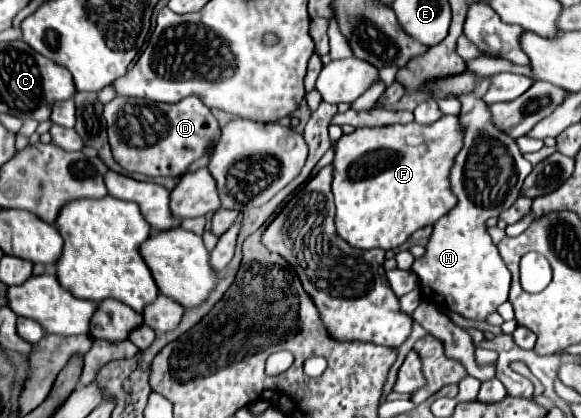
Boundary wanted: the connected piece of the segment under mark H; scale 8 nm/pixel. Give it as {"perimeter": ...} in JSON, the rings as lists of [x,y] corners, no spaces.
{"perimeter":[[[481,77],[473,91],[457,97],[461,101],[459,123],[463,127],[463,149],[455,157],[449,173],[457,205],[435,221],[423,257],[415,259],[411,267],[421,281],[423,301],[445,305],[449,311],[481,321],[507,301],[511,285],[511,273],[493,245],[485,221],[513,205],[521,193],[523,179],[531,173],[531,163],[523,157],[517,143],[491,121],[489,105],[483,101],[487,89],[489,77]]]}

